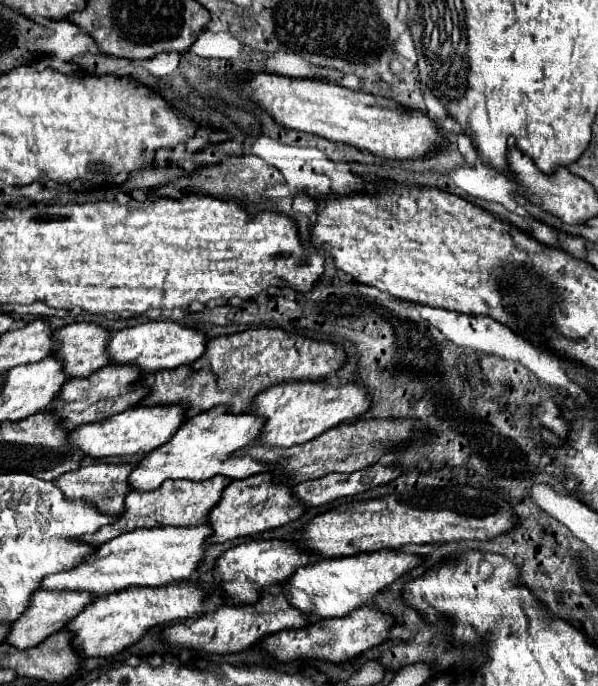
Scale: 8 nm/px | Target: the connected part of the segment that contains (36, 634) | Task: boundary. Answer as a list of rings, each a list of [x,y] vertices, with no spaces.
[[[38,590],[32,594],[28,610],[10,624],[10,632],[6,634],[4,642],[18,648],[18,650],[26,650],[30,646],[40,644],[46,636],[62,630],[62,626],[68,622],[68,618],[72,620],[72,616],[76,616],[80,610],[84,610],[84,606],[92,600],[94,596],[86,594],[86,592],[48,592],[48,590]]]

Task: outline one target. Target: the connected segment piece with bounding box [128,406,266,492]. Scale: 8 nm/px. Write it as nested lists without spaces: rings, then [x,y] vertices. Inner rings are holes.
[[[216,406],[206,410],[198,416],[184,420],[184,424],[176,430],[176,434],[164,442],[162,446],[154,448],[152,452],[144,454],[138,464],[134,464],[128,476],[128,488],[140,492],[156,490],[164,480],[206,480],[216,474],[228,478],[248,478],[258,474],[266,468],[266,464],[254,462],[252,458],[230,458],[230,454],[238,448],[252,444],[262,428],[262,420],[248,414],[228,414],[224,408]]]

